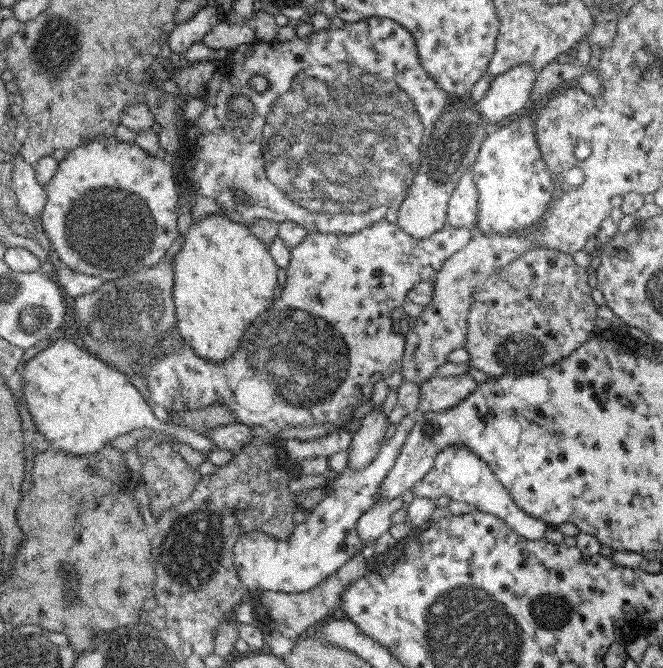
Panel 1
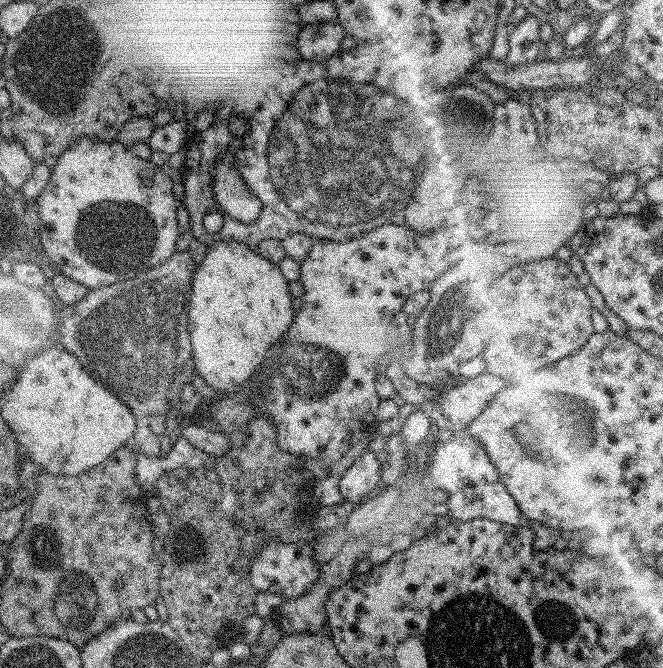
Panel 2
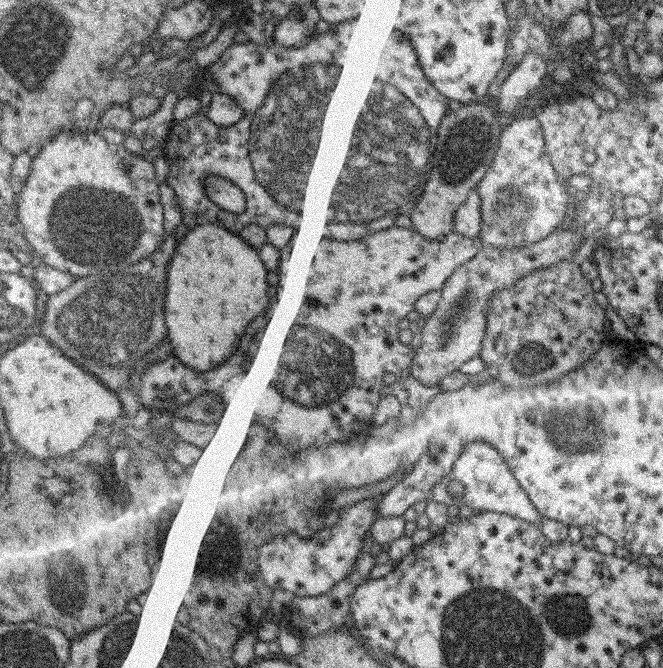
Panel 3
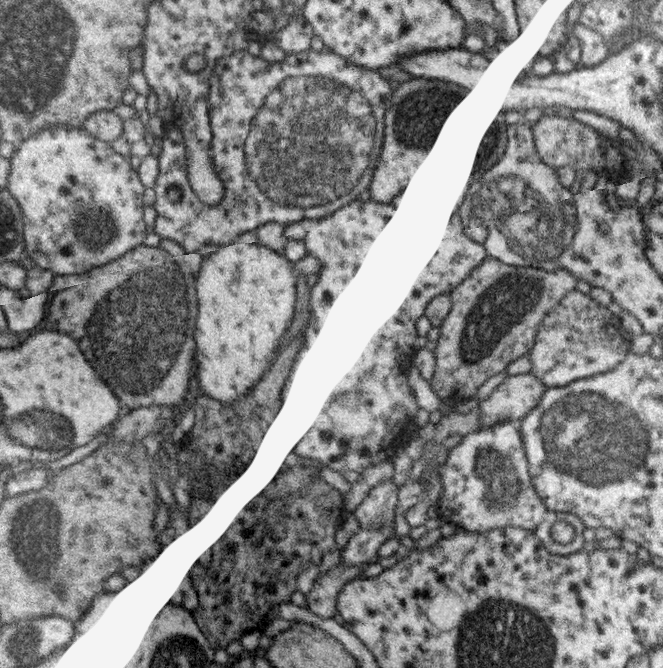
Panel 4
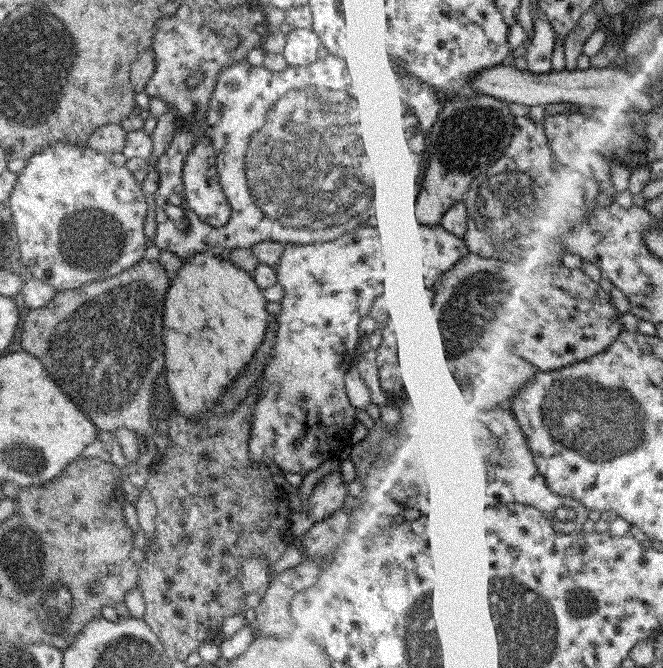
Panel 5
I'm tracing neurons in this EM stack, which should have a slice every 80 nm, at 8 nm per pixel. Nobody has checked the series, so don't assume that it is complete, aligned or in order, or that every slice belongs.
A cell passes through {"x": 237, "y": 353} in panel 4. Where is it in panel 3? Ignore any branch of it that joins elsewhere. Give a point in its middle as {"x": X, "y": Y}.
{"x": 218, "y": 287}

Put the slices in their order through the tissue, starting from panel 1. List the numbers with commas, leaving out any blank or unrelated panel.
1, 3, 2, 5, 4

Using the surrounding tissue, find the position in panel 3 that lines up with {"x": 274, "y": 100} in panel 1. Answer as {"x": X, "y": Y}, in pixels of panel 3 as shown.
{"x": 259, "y": 99}

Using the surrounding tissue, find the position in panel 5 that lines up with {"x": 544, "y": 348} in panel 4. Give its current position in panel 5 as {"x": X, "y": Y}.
{"x": 537, "y": 329}

